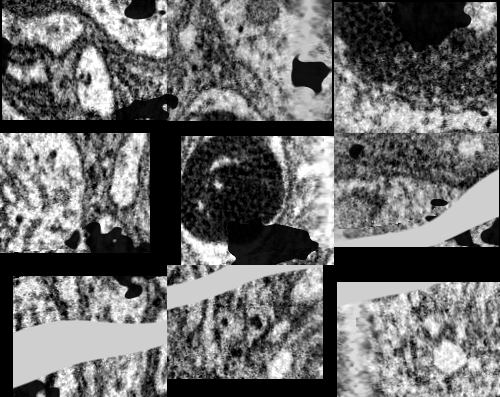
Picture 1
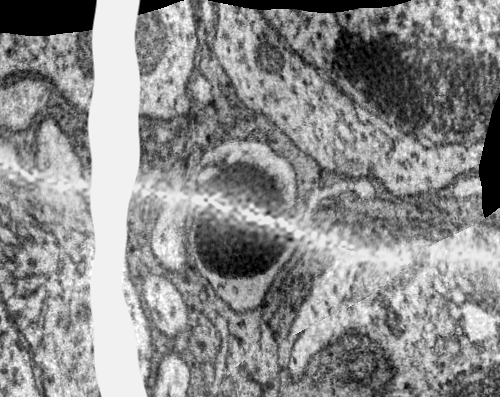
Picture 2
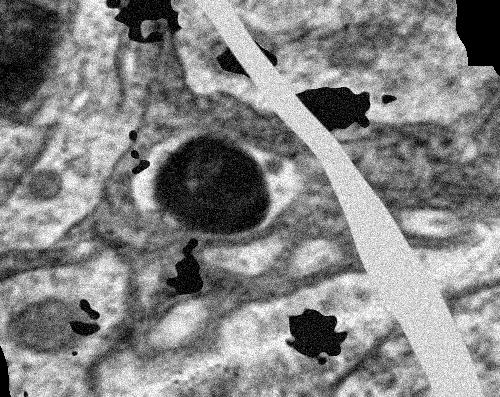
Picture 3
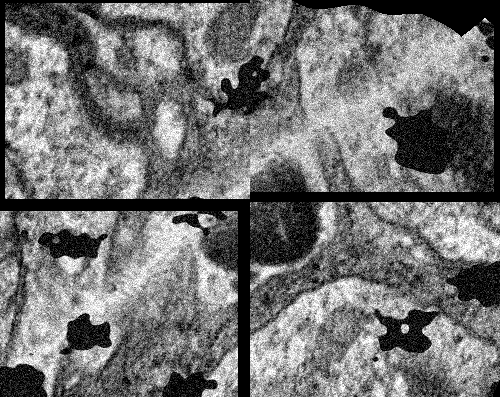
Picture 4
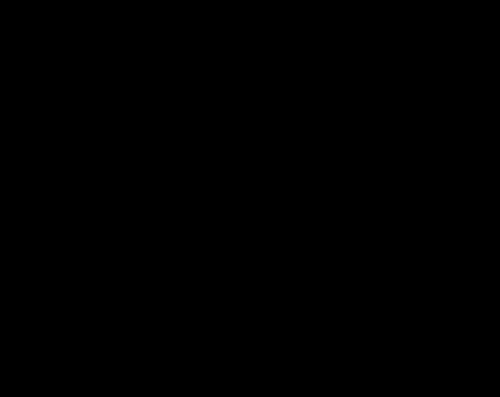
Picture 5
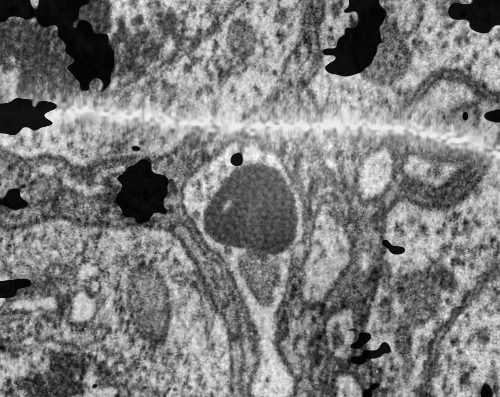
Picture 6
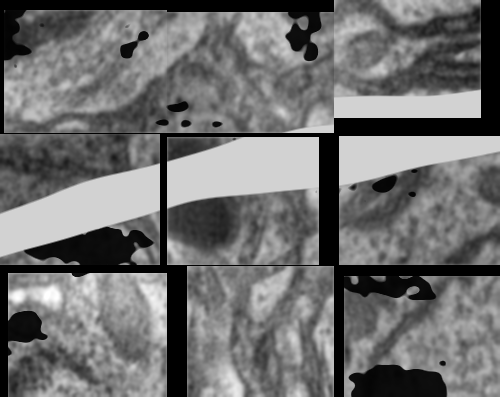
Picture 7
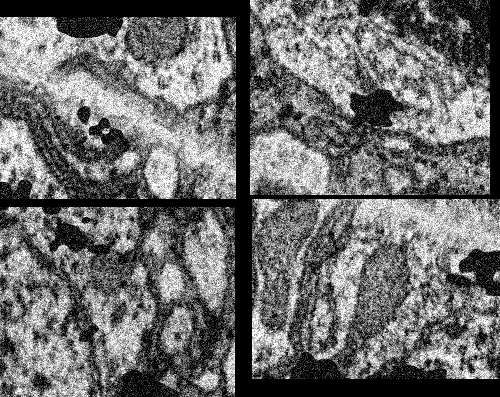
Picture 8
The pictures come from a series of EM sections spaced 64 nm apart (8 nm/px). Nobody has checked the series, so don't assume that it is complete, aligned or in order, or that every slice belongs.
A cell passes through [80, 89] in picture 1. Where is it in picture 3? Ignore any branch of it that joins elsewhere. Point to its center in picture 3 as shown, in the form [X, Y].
[183, 323]

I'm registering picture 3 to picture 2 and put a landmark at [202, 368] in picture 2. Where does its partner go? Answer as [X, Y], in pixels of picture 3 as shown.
[391, 196]

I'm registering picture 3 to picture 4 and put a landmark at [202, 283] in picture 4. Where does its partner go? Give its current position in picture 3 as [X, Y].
[292, 196]

